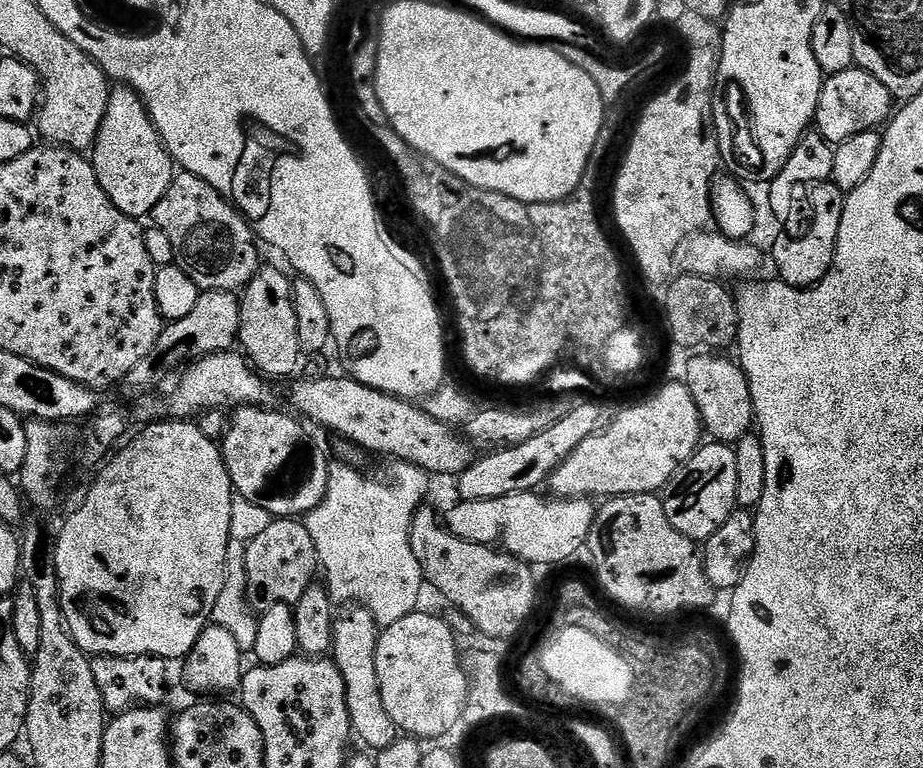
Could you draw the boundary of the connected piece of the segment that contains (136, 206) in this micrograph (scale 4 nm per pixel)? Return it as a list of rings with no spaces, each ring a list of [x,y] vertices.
[[[116,86],[111,89],[102,126],[96,135],[96,143],[90,149],[90,159],[102,190],[106,190],[110,202],[114,202],[114,206],[127,216],[151,217],[154,206],[162,202],[162,194],[170,190],[170,182],[174,175],[173,158],[166,150],[146,106],[140,101],[140,95],[127,86]]]

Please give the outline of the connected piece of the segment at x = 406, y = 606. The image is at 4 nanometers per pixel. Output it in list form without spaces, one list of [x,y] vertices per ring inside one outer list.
[[[347,462],[333,463],[328,470],[324,501],[306,517],[322,576],[328,579],[328,595],[337,605],[348,606],[355,602],[368,608],[381,629],[394,626],[394,622],[402,622],[402,618],[417,611],[420,591],[426,588],[424,571],[418,566],[418,558],[414,558],[412,549],[412,520],[425,503],[430,476],[413,464],[397,463],[393,468],[396,469],[392,472],[392,484],[383,484],[380,480],[363,476],[359,467]]]

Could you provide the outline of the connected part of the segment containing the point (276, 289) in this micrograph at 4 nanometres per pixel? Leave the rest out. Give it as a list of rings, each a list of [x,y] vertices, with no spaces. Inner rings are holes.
[[[268,266],[261,267],[248,287],[243,289],[240,302],[239,347],[244,347],[243,355],[253,369],[268,378],[294,375],[302,359],[298,342],[298,318],[294,314],[292,301],[293,281],[288,280],[289,273],[285,272]]]

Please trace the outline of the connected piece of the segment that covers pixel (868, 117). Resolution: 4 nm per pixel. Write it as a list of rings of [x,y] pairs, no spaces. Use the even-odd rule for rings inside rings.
[[[853,66],[825,79],[814,128],[829,144],[835,146],[846,138],[854,138],[854,134],[871,132],[887,125],[894,112],[892,104],[894,98],[890,90],[886,90],[886,86],[882,86],[874,74]]]

